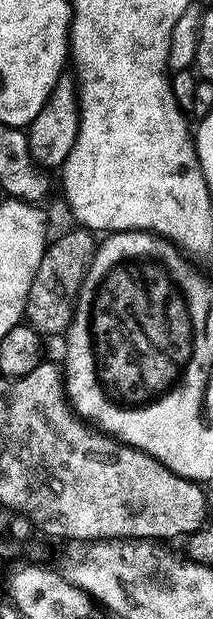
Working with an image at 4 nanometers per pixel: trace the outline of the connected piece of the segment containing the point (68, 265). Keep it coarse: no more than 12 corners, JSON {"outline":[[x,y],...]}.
{"outline":[[94,234],[52,242],[23,297],[24,320],[42,335],[73,321]]}

